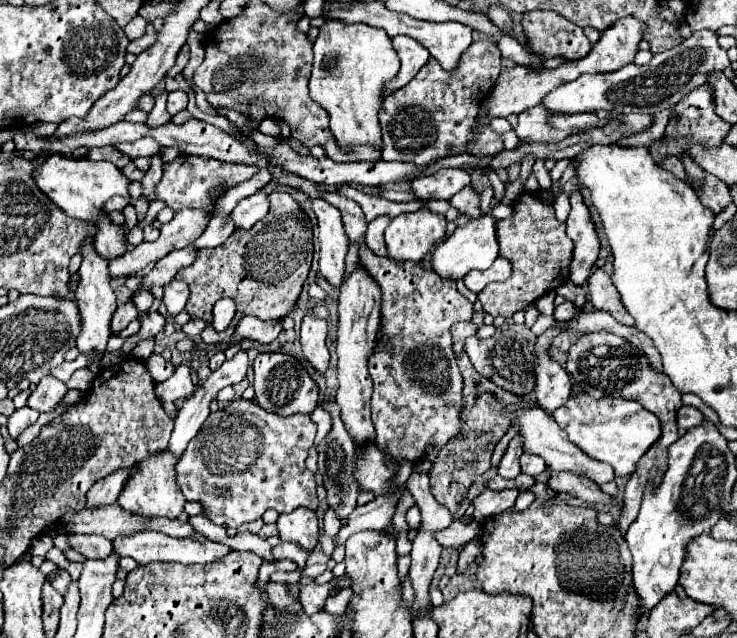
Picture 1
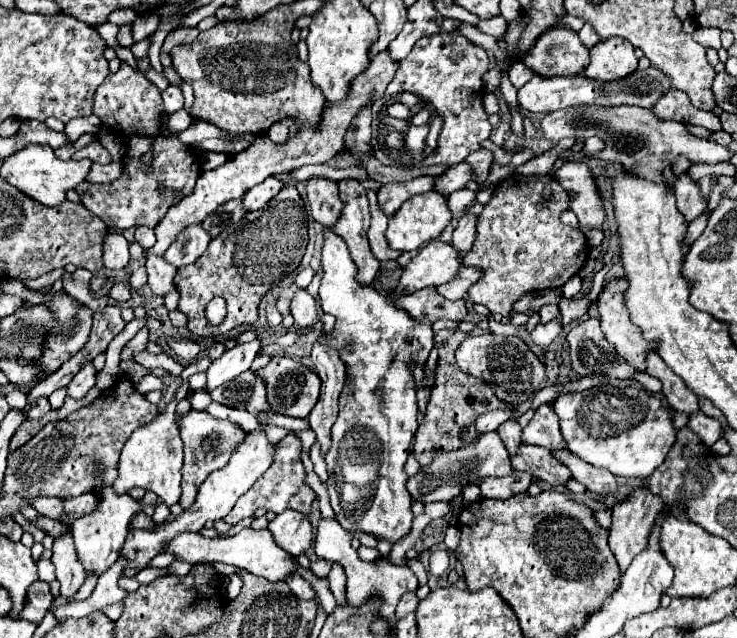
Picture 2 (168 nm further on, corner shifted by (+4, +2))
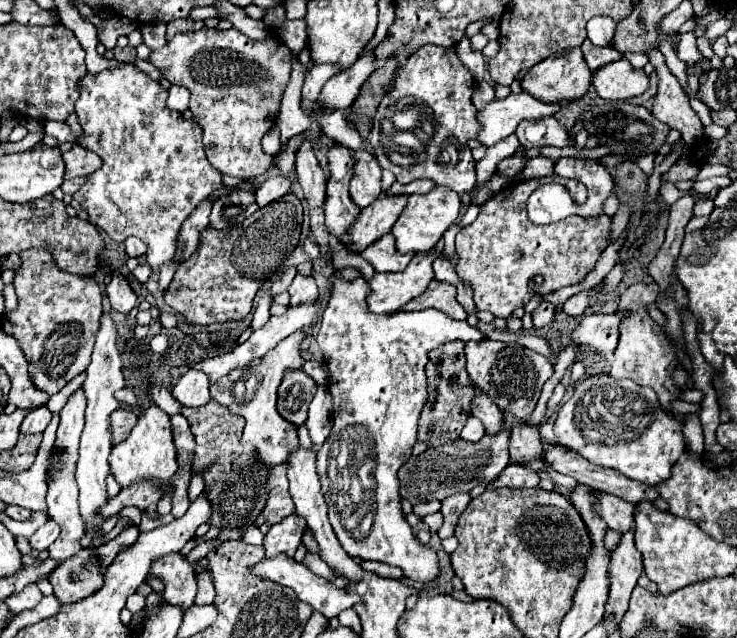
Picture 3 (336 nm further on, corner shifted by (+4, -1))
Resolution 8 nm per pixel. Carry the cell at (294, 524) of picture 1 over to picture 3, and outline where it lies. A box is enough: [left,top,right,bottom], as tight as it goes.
[265,514,305,558]

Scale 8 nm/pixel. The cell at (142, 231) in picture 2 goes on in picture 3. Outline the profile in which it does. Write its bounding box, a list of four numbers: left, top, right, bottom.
[125,236,145,258]

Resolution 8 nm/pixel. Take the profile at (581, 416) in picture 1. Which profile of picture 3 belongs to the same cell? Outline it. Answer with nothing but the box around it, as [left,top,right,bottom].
[553,376,685,486]

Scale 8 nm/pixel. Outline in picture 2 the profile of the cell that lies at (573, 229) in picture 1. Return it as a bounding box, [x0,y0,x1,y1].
[555,163,605,227]

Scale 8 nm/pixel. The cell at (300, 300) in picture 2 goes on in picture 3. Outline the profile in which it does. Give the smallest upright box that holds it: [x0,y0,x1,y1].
[289,274,317,306]

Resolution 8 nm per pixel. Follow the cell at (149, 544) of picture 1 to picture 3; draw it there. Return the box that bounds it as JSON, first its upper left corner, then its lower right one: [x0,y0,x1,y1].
[249,554,359,618]

